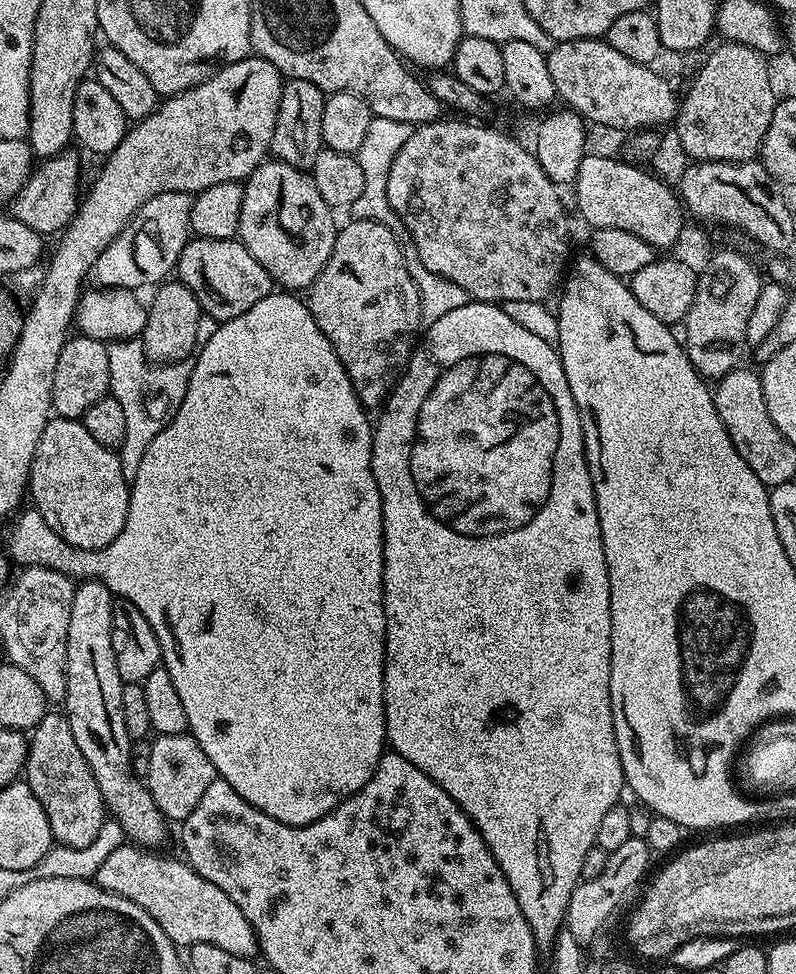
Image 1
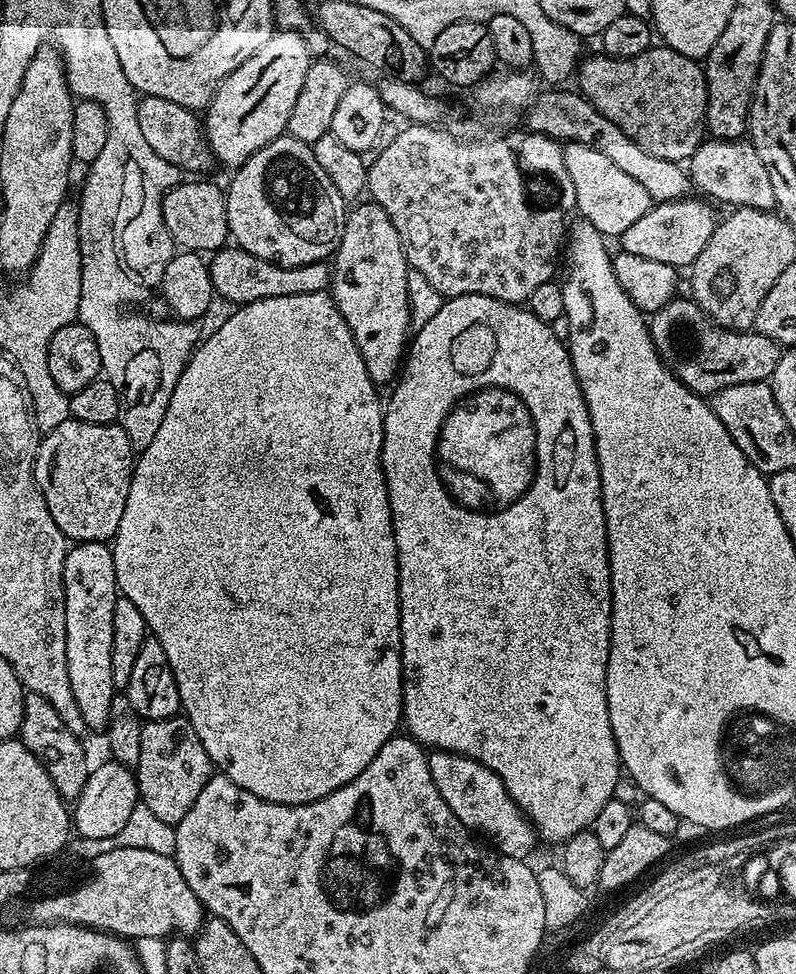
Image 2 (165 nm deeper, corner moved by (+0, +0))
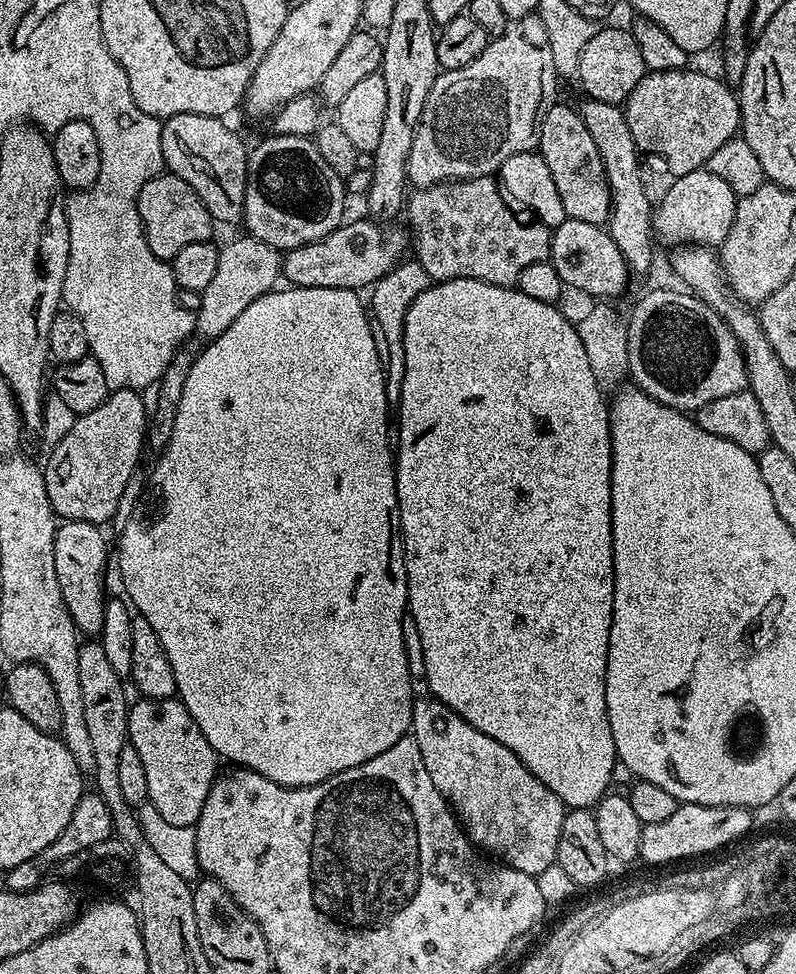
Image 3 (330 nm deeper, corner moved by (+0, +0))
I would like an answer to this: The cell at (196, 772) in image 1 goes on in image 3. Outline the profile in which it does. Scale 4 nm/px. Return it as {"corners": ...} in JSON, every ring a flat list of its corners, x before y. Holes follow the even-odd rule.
{"corners":[[178,698,170,700,137,699,128,710,127,743,138,752,142,767,146,774,147,803,152,803,151,811,159,819,175,828,192,828,202,814,202,806,206,806,206,798,210,794,213,782,218,775,218,757,216,751,206,742,202,730,198,730,198,722,190,718,186,706]]}

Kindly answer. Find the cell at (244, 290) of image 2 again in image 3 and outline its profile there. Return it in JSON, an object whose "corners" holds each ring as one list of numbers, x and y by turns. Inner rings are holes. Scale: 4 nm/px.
{"corners":[[372,218,363,219,356,220,353,224,341,223,340,227,335,228,326,238,313,244,287,249,282,260,283,279,293,288,355,288,364,290,375,284,391,268,401,263,402,257,405,255,405,253,403,254,404,248,406,252,410,240,403,227,401,227,402,229,392,228,396,226,385,226]]}

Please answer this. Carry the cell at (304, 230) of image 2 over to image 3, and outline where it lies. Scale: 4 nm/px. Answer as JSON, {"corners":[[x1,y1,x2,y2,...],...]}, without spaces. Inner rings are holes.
{"corners":[[269,135,269,140,264,140,256,149,254,147,248,153,248,181,246,182,246,202,244,203,244,219,242,221,247,235,258,238,262,242,266,242,266,246,274,246,281,250,297,248,298,246,306,246,318,242,322,238,326,238,335,228,340,227,344,216,344,184,345,181,338,174,334,174,334,170,330,170,330,166,326,166,326,162,322,158,322,154,318,154,315,139,307,136,277,136]]}

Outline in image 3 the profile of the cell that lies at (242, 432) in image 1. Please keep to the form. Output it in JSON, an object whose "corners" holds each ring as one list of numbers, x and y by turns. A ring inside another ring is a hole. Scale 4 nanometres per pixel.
{"corners":[[291,286,282,288,267,292,265,296,250,302,250,306,246,306,246,310,242,310,242,314,238,314,238,318,230,322,230,326,226,326,224,333,217,336,215,340,205,343,204,353,193,359,174,414,172,436,168,440,167,447,163,449,164,457,157,462,156,469,152,472,152,485,149,486,148,497,144,500,144,512,130,517,124,524,124,533,120,536,118,564,128,564,128,580,122,585,123,591,128,592,127,599,131,607,139,616,146,618,150,626,154,626,154,634,158,634,158,642,162,642,162,650,166,650,166,658,170,658,170,666,174,670,176,696,186,706,190,718,198,722,198,730,202,730,206,742,210,742,217,757,224,759,225,756,229,760,227,762,229,765,249,768,252,772,270,778,270,782,278,782,287,788,309,788,334,774,345,772,354,766,362,766,362,762,370,762,370,758,378,758,382,750,390,750,394,742,409,735,414,695,412,696,412,672,408,669,408,648,404,645,408,579,404,569,404,536,400,533,400,511,396,497,394,448,390,443,390,436,388,440,390,429,382,348,378,343,369,309,365,301,364,304,360,301,361,293,355,288,293,288]]}

